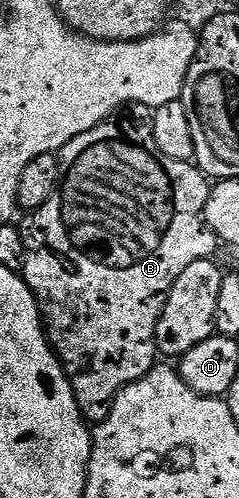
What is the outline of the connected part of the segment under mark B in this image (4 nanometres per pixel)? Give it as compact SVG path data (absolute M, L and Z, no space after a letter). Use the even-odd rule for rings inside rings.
M131 103L127 107L120 108L116 113L109 116L105 122L95 129L75 137L66 147L62 147L59 158L62 168L68 169L63 175L63 186L59 191L59 203L61 199L61 219L37 219L41 217L29 217L23 223L25 244L27 245L27 257L25 258L25 270L23 278L25 284L31 289L31 293L37 299L41 310L41 321L45 324L45 333L49 337L49 346L57 352L65 368L65 376L75 393L75 401L79 405L81 415L90 424L101 423L111 413L113 399L127 385L139 381L147 372L153 370L159 359L157 349L157 326L159 317L165 308L165 296L179 281L179 273L187 269L187 265L195 265L195 261L210 258L213 250L219 247L219 240L209 230L205 221L205 206L209 200L211 190L210 180L204 171L192 162L184 163L167 157L155 145L153 136L153 112L154 108L142 103Z

